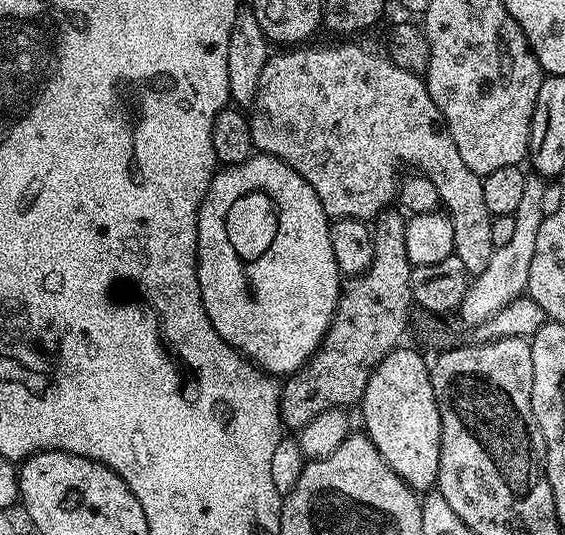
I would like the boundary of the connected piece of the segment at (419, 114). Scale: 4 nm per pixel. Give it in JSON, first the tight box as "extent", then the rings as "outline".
{"extent":[248,39,495,277],"outline":[[[370,39],[364,40],[363,43],[354,42],[358,41],[338,41],[335,47],[298,45],[293,49],[283,50],[286,51],[283,55],[271,54],[270,59],[264,65],[264,73],[260,73],[260,85],[254,106],[248,111],[255,152],[276,157],[287,163],[292,169],[296,169],[296,173],[300,173],[300,177],[304,177],[304,181],[308,181],[308,185],[312,185],[316,197],[320,197],[320,205],[324,205],[324,213],[331,220],[360,219],[373,221],[377,219],[381,211],[387,210],[395,202],[400,186],[398,159],[403,159],[408,166],[414,167],[410,169],[413,169],[417,174],[426,175],[428,181],[432,181],[432,185],[436,185],[436,193],[441,206],[452,221],[454,254],[460,257],[460,261],[464,261],[466,272],[471,277],[484,273],[484,269],[488,269],[488,261],[492,261],[495,247],[492,245],[492,216],[488,205],[484,202],[483,176],[472,173],[472,169],[468,169],[468,165],[464,165],[464,161],[460,157],[460,149],[456,149],[456,141],[452,141],[452,133],[448,129],[446,118],[442,116],[436,101],[432,101],[432,97],[428,93],[425,78],[421,74],[414,74],[408,69],[402,69],[399,65],[394,64],[383,44],[381,47],[380,44],[373,43]]]}

